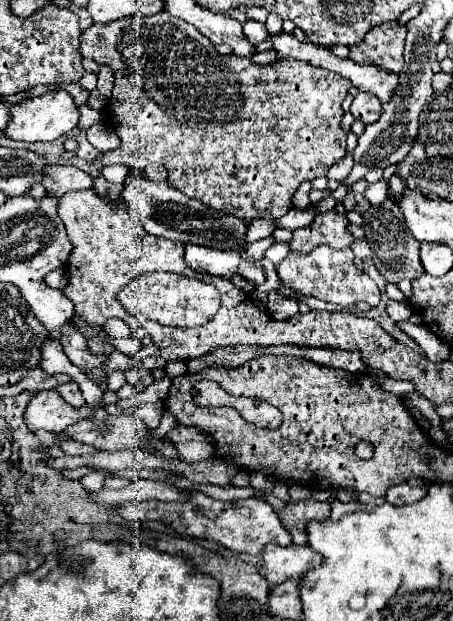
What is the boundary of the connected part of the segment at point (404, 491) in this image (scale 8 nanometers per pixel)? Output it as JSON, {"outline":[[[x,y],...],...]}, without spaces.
{"outline":[[[401,483],[401,485],[393,485],[389,487],[385,499],[389,503],[397,503],[397,505],[405,505],[405,503],[415,503],[419,499],[423,499],[427,493],[425,487],[411,487],[409,483]]]}

